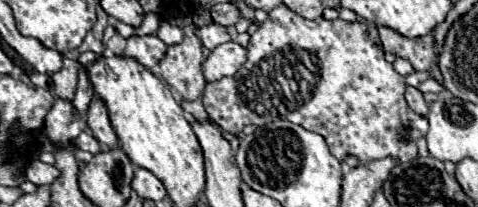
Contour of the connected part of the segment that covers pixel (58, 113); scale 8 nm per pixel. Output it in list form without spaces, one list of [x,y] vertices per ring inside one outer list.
[[[57,99],[45,117],[45,131],[49,141],[71,141],[85,129],[85,121],[73,111],[69,101]]]

